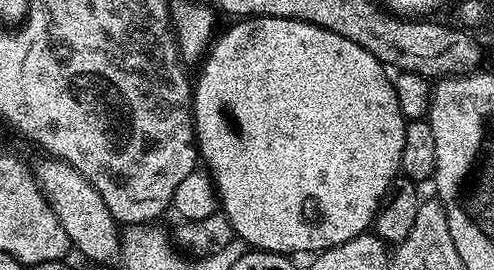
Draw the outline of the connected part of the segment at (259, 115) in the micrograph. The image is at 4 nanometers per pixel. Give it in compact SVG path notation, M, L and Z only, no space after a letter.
M254 16L237 19L233 24L236 24L233 28L228 28L225 32L223 29L213 39L208 55L199 65L200 73L197 76L195 73L191 97L199 159L215 183L219 207L230 222L233 233L243 240L249 249L285 254L319 254L342 242L350 242L350 238L365 235L373 227L376 212L386 190L400 172L406 121L402 110L398 110L398 98L392 85L393 77L386 71L385 65L381 64L378 58L374 58L374 54L358 46L358 42L350 42L350 38L342 38L342 34L334 34L330 30L301 20Z

